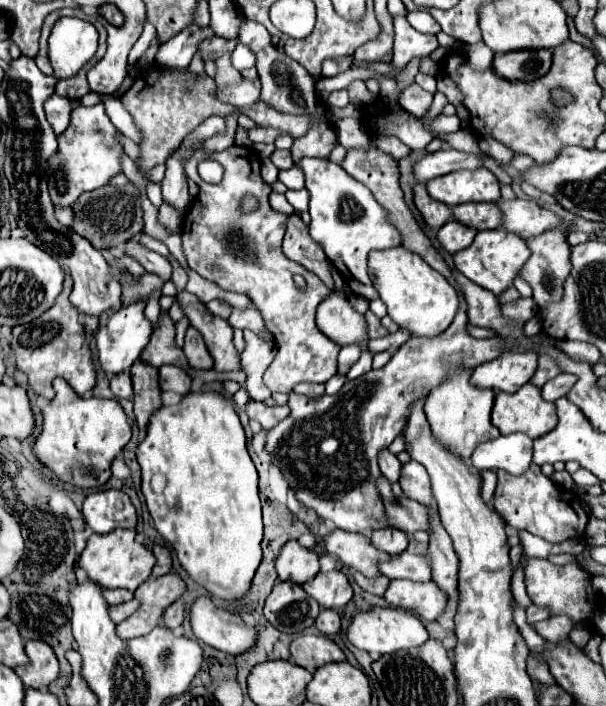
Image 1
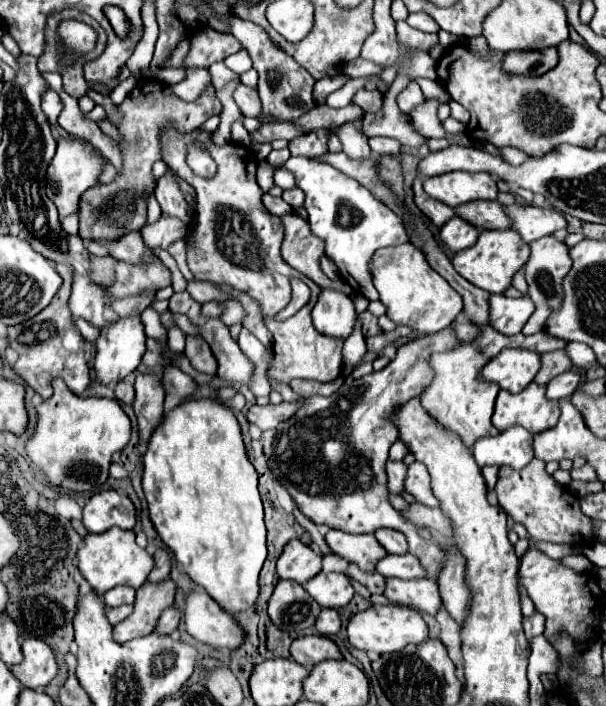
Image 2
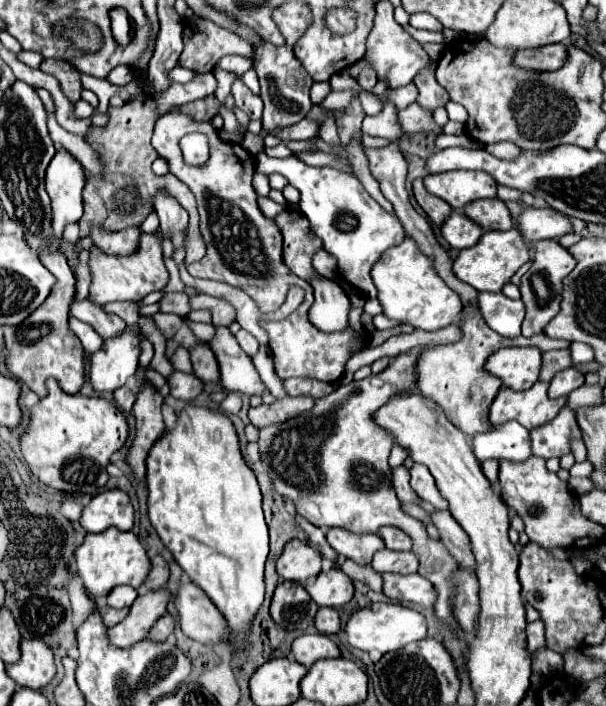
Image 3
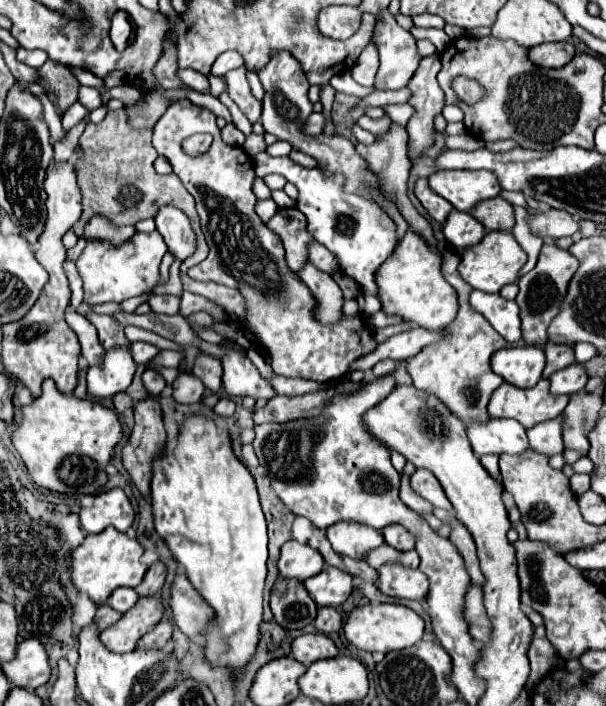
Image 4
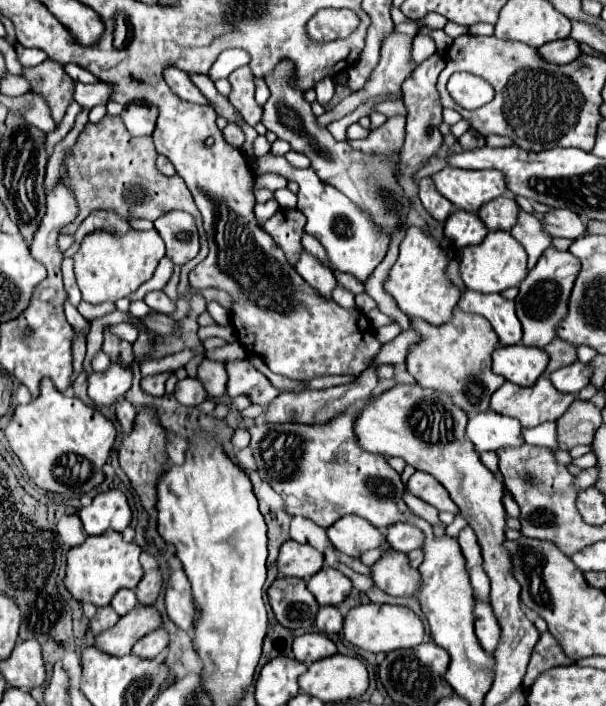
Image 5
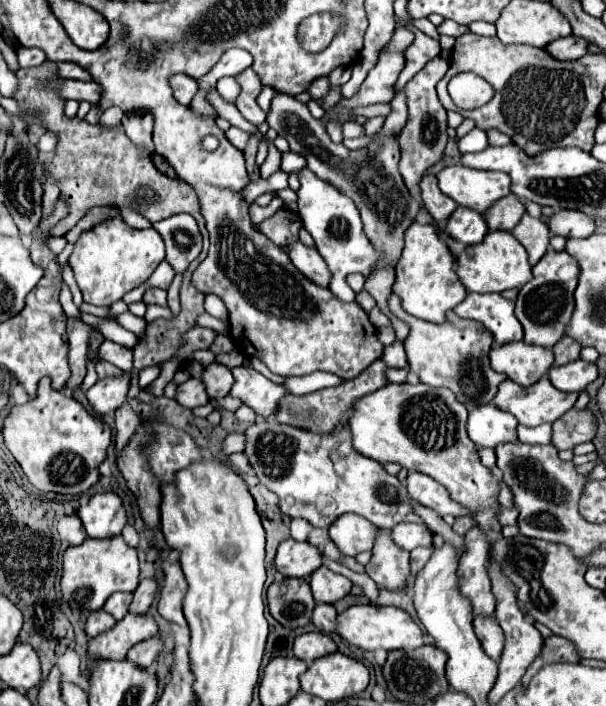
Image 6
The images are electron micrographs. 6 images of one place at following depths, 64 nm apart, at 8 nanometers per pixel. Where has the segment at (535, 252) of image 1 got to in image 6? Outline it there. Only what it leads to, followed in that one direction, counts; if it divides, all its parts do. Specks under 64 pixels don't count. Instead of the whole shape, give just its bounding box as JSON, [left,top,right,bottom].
[516,248,578,346]

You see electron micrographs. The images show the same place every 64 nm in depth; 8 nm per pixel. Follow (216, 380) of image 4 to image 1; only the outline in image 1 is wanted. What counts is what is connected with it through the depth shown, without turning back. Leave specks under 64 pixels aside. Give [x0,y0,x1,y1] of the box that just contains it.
[182,326,212,370]

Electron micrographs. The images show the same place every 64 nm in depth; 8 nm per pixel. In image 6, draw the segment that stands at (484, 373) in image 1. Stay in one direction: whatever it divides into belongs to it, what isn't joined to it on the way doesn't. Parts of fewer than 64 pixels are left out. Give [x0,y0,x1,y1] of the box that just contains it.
[490,342,554,386]

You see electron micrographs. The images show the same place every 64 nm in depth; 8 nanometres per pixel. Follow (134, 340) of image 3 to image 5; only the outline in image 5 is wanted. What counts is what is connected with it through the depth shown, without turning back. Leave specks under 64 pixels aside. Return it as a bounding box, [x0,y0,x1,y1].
[88,362,132,406]

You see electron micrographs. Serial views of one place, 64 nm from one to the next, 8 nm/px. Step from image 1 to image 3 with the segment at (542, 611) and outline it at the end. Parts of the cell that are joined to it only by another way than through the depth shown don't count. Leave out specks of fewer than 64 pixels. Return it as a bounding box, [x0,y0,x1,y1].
[526,620,544,654]

